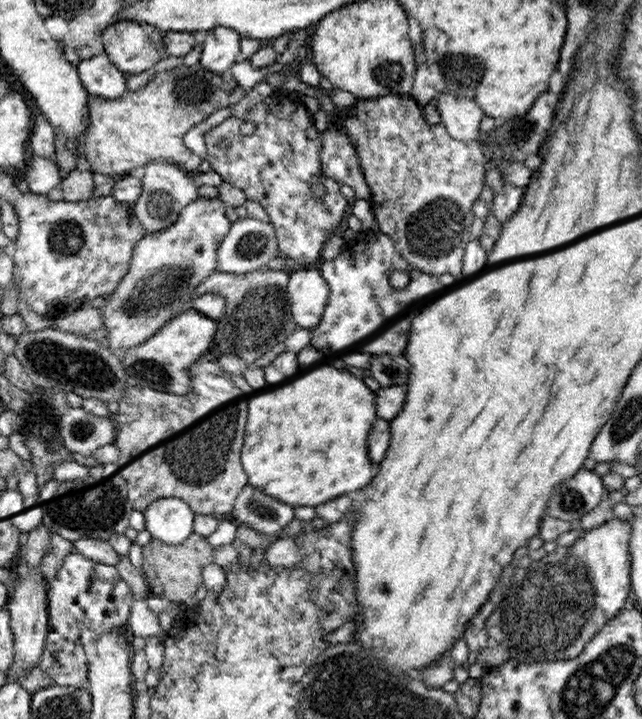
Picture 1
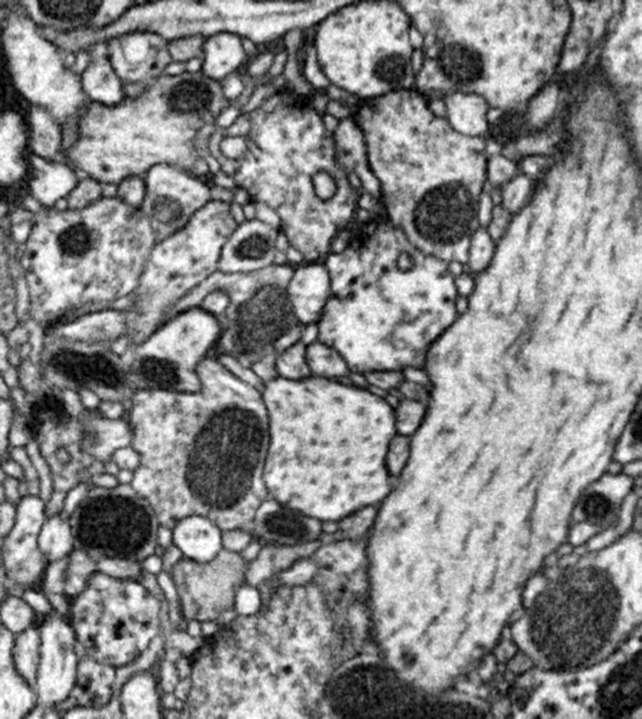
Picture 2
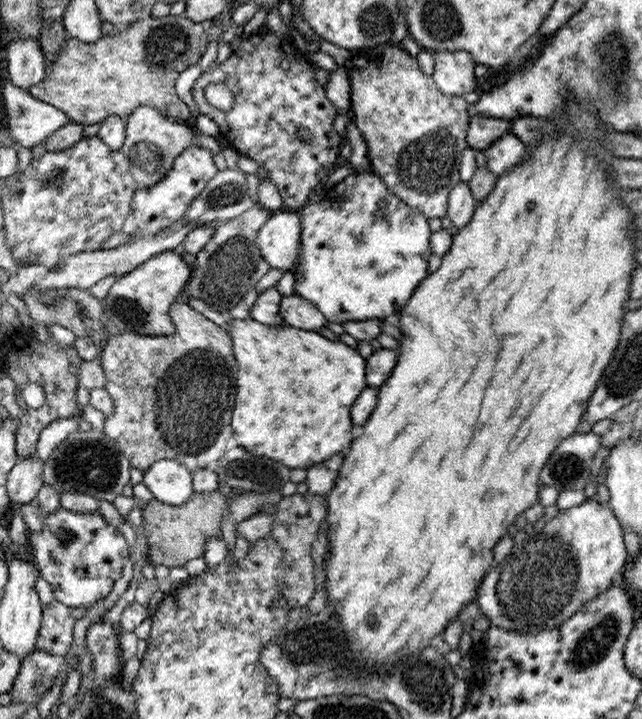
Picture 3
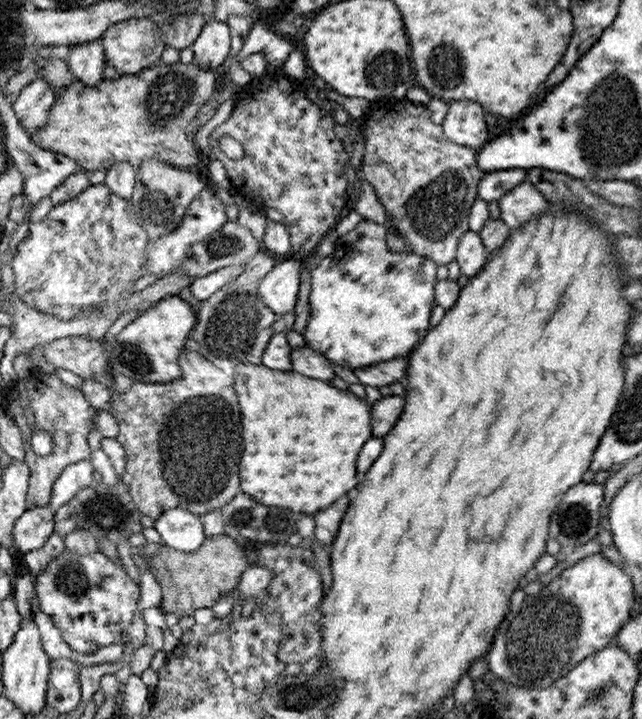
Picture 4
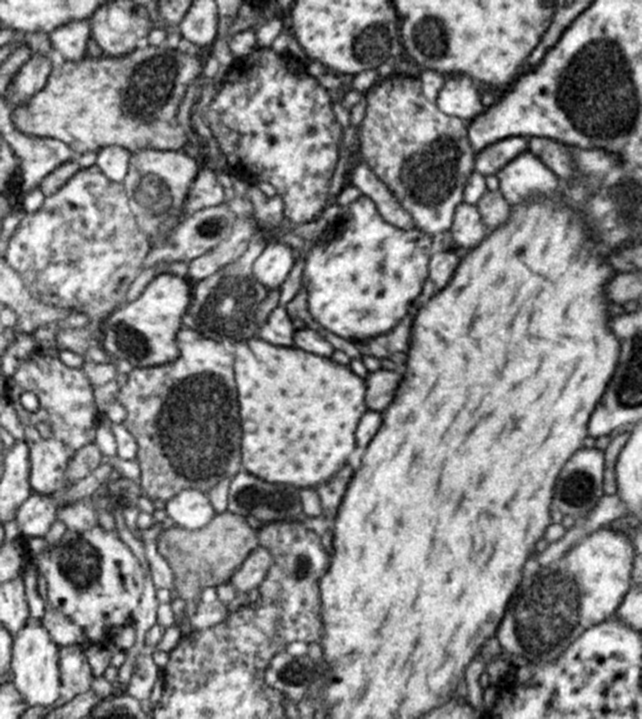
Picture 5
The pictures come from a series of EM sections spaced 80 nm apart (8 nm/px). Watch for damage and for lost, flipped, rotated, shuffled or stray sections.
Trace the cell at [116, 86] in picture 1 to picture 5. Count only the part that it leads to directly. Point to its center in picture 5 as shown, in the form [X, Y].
[72, 40]

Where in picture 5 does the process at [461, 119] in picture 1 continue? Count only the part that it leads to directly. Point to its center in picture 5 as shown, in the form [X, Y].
[458, 97]

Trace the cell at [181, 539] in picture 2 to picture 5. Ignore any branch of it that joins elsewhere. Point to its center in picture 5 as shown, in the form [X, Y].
[191, 509]

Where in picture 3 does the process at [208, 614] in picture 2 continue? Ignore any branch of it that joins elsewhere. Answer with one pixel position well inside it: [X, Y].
[177, 535]

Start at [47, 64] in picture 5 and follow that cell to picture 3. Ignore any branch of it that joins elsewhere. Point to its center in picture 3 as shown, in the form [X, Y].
[25, 61]

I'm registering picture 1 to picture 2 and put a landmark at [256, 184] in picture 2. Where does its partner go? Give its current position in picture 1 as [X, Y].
[251, 183]

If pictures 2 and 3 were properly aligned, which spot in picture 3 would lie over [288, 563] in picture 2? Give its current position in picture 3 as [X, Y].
[253, 510]

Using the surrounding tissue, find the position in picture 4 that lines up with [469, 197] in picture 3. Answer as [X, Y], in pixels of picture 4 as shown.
[475, 245]

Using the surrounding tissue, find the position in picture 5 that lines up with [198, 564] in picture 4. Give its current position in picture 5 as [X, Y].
[202, 543]

